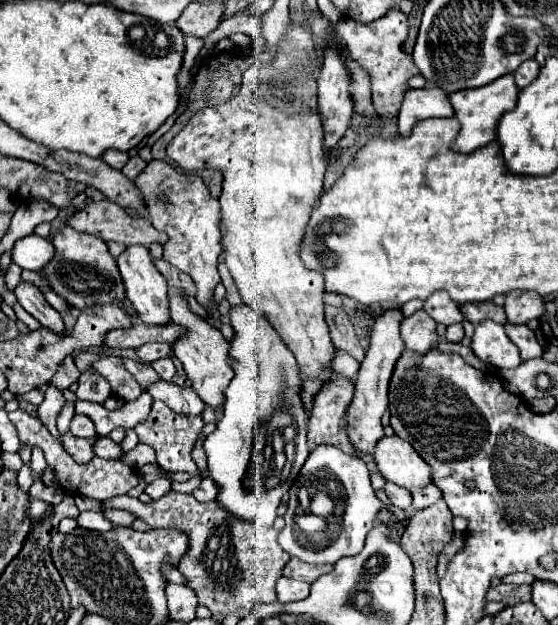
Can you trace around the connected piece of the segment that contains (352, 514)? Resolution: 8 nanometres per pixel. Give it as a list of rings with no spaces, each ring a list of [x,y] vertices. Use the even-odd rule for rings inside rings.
[[[318,445],[310,451],[300,475],[296,477],[296,483],[290,487],[290,507],[284,515],[286,519],[286,527],[280,531],[278,543],[282,545],[284,551],[288,551],[290,555],[306,561],[306,563],[336,563],[342,557],[350,557],[356,555],[358,551],[362,551],[364,539],[368,535],[368,531],[376,525],[376,515],[380,509],[384,509],[386,505],[374,495],[374,489],[370,485],[368,479],[368,467],[366,463],[356,457],[356,455],[348,455],[342,449],[334,447],[334,445]],[[324,489],[324,493],[342,493],[342,495],[332,495],[334,503],[338,507],[342,507],[340,517],[342,517],[342,531],[338,535],[338,539],[334,539],[330,545],[322,547],[322,549],[298,549],[298,539],[296,539],[296,517],[298,515],[308,515],[308,507],[310,501],[304,499],[304,495],[316,495]]]

